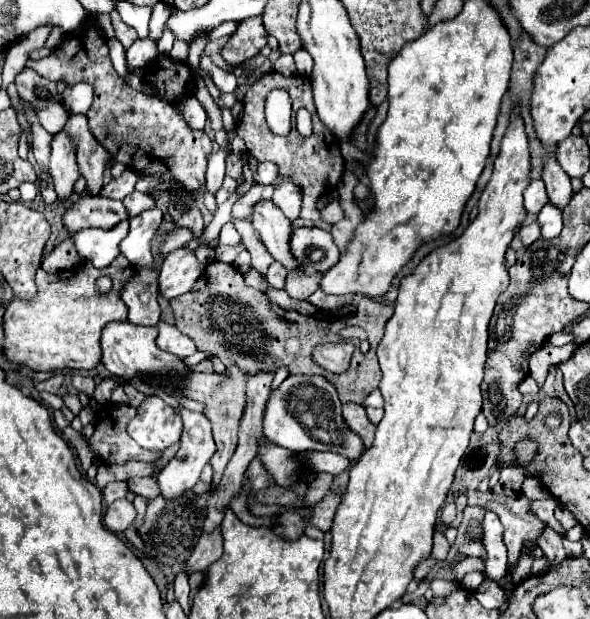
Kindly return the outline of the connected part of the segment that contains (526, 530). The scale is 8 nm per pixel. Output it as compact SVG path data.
M464 490L464 494L468 498L468 506L482 506L482 508L498 514L498 518L504 526L504 544L508 551L508 566L517 562L524 544L528 544L528 542L538 544L540 532L548 526L530 514L530 500L526 496L504 498L504 496L496 496L492 492L482 494L482 492L470 492L470 490Z

